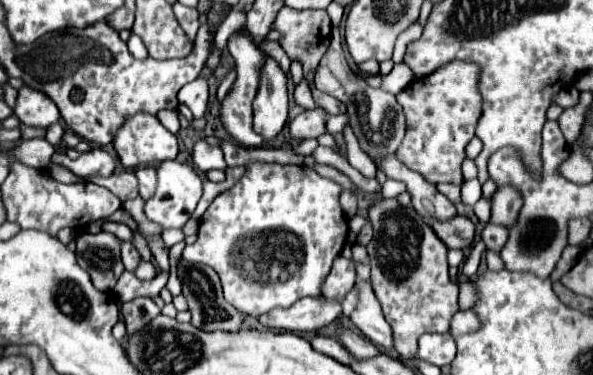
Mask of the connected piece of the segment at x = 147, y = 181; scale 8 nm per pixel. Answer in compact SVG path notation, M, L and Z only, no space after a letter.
M144 166L144 168L138 168L134 174L136 174L138 182L140 182L140 196L144 200L154 196L154 190L156 190L156 168L154 166Z

